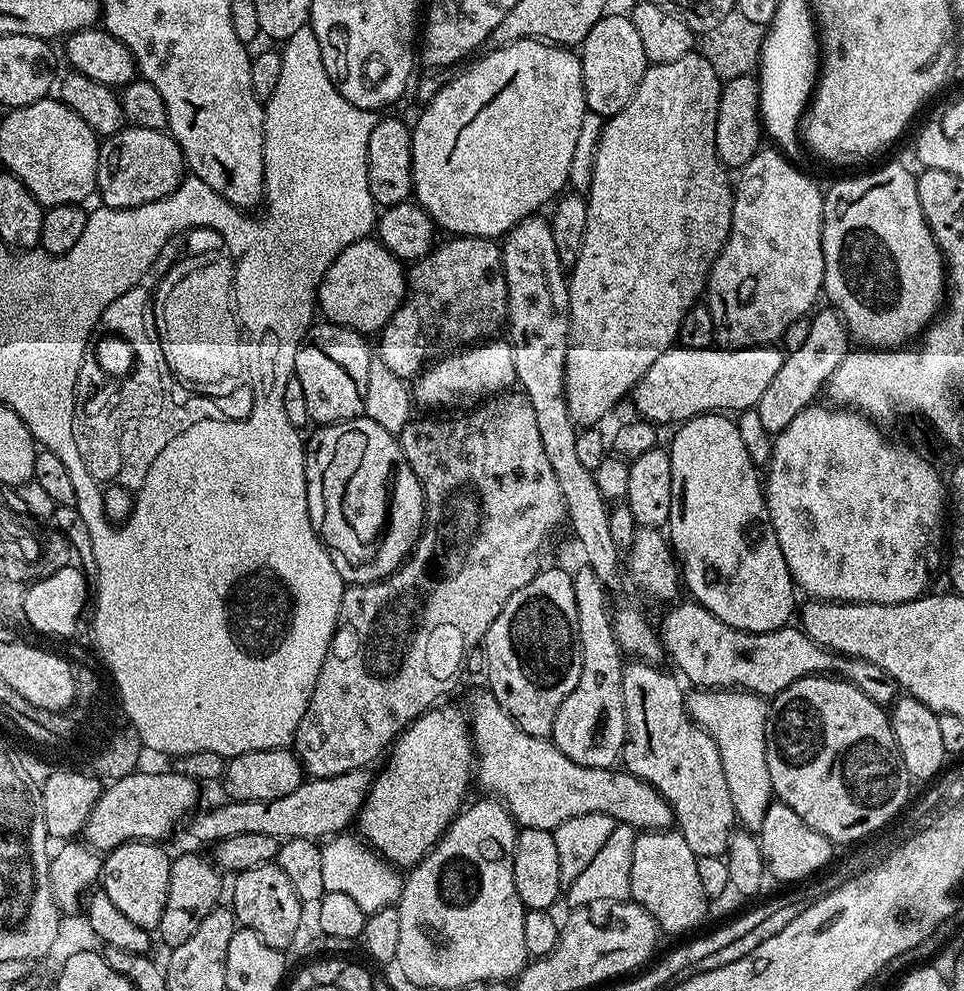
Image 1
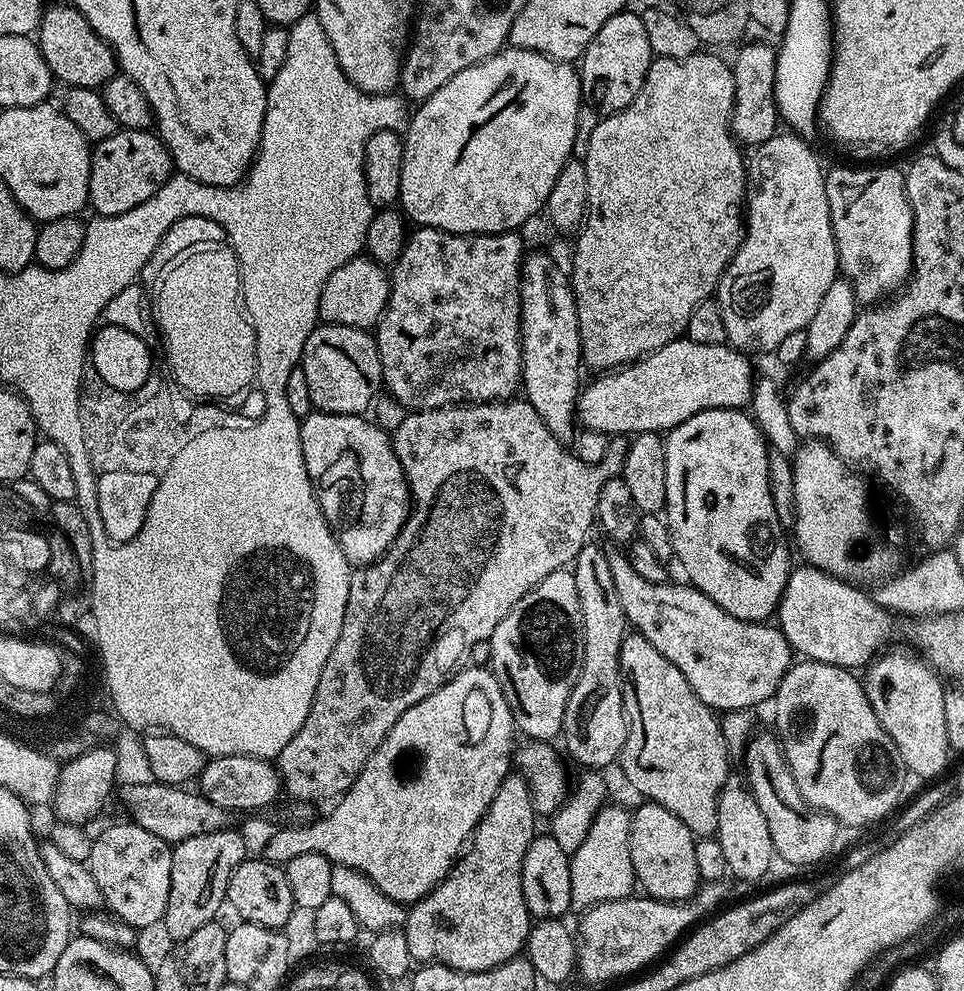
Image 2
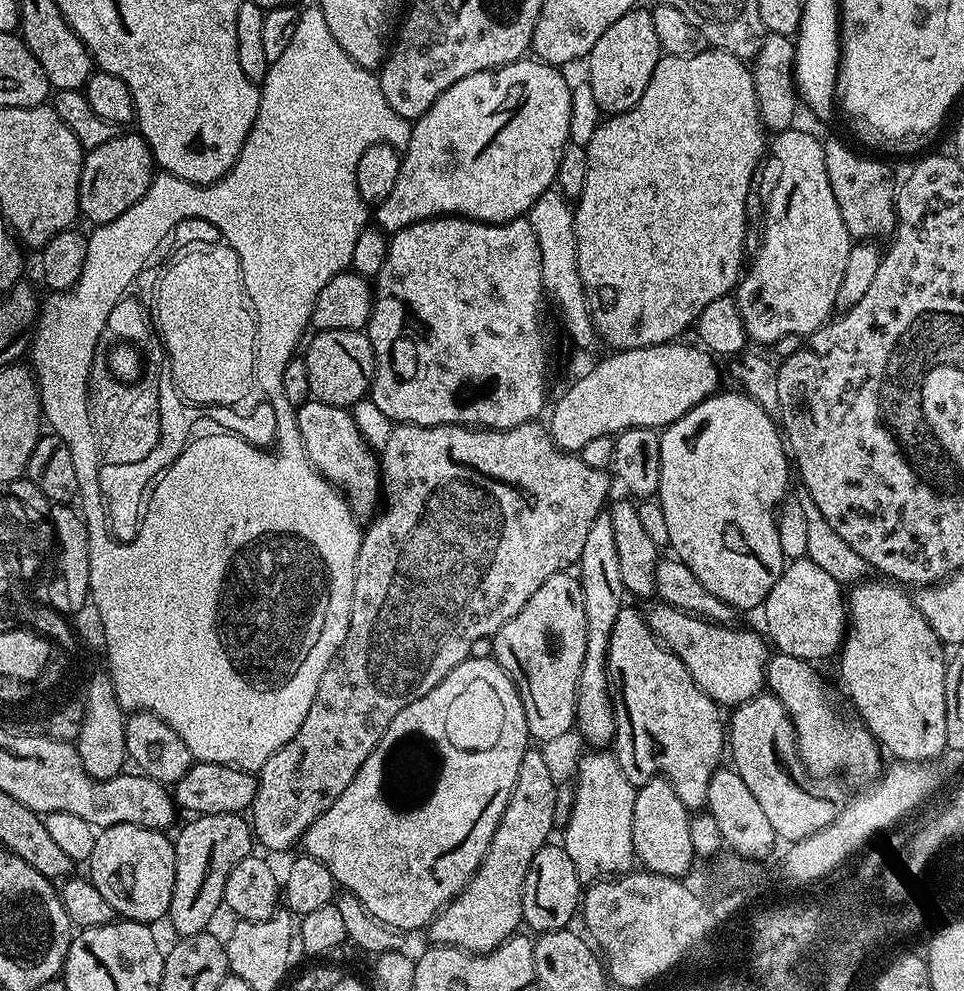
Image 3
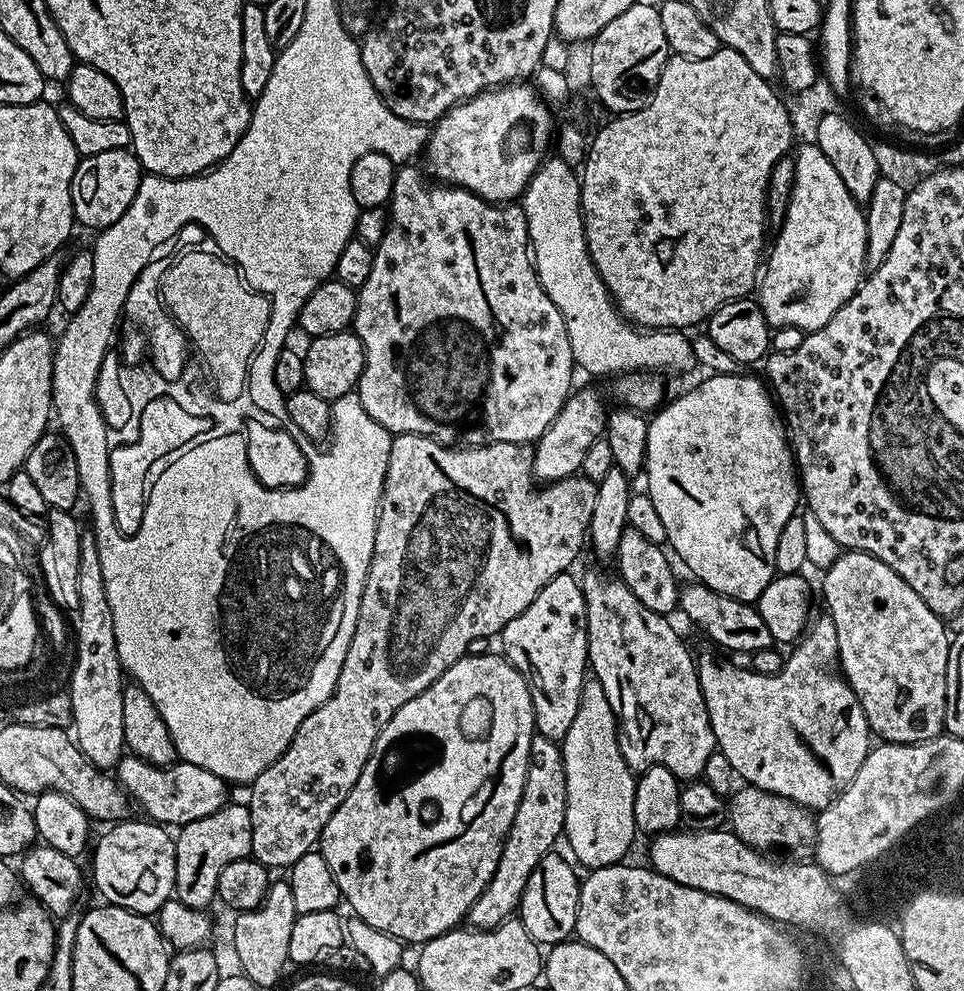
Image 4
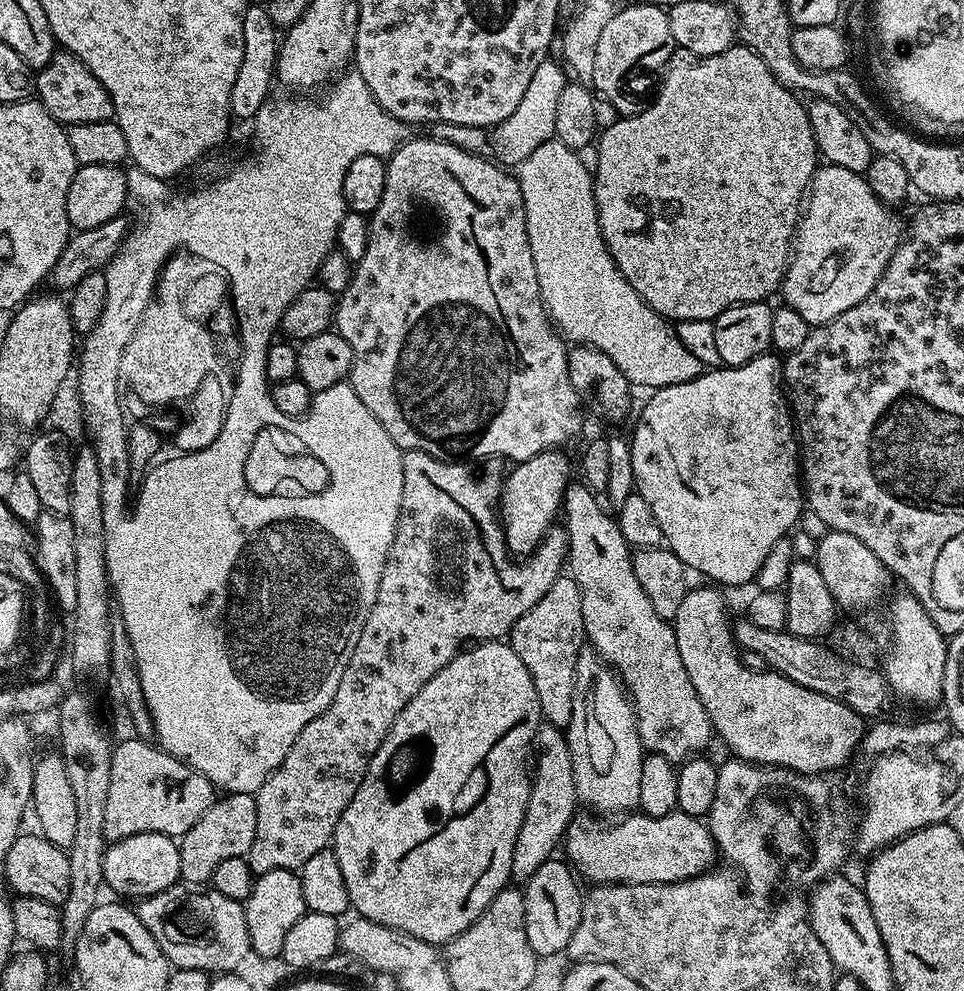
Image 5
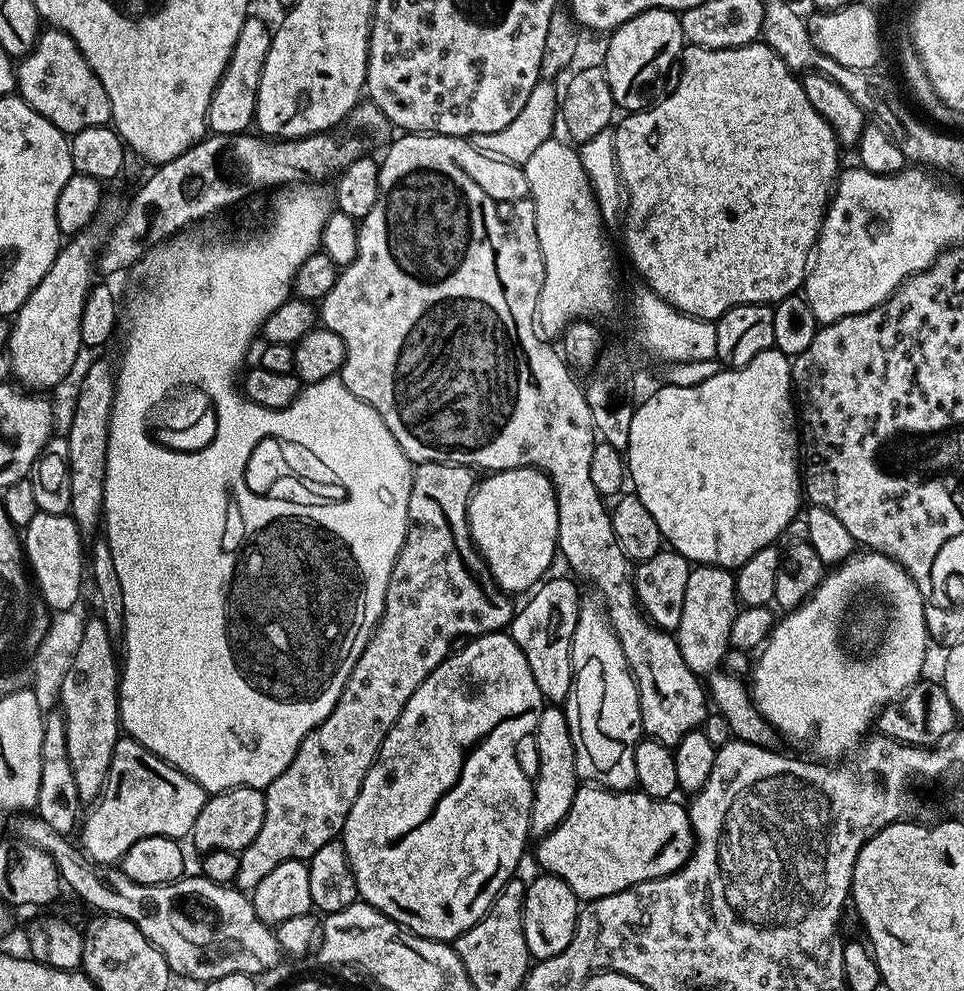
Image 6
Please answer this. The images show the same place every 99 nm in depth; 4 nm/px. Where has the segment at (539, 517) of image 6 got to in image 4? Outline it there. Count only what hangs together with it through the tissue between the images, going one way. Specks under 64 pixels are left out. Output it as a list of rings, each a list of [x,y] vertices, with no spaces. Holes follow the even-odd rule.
[[[577,387],[569,395],[568,401],[562,406],[562,410],[558,410],[558,418],[554,418],[554,422],[550,422],[547,430],[543,432],[539,440],[535,441],[532,453],[532,474],[537,481],[551,482],[577,475],[582,466],[582,458],[586,458],[586,450],[590,450],[590,446],[594,446],[594,442],[605,435],[606,407],[604,408],[603,398],[592,388],[579,388]]]

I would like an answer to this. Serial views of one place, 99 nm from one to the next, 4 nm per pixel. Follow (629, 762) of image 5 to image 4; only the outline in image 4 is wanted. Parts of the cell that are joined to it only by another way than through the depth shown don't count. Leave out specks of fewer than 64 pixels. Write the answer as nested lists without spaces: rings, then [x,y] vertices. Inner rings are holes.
[[[595,678],[584,681],[584,689],[578,702],[578,714],[574,714],[574,722],[570,722],[570,730],[564,735],[562,751],[566,770],[566,818],[563,839],[568,840],[569,850],[576,855],[575,863],[585,864],[585,869],[588,870],[621,863],[627,857],[624,855],[631,850],[636,836],[638,837],[638,829],[634,822],[634,790],[637,777],[626,758],[622,758],[616,715],[614,710],[610,710],[606,690],[602,690],[600,681]]]

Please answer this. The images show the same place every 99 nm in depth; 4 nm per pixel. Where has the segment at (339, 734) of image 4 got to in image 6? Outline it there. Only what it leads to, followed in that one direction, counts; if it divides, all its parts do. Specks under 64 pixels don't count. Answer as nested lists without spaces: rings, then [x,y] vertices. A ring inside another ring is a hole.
[[[463,464],[415,465],[412,473],[410,506],[408,507],[408,533],[404,539],[402,550],[394,562],[394,570],[390,574],[384,613],[381,614],[380,621],[376,623],[367,646],[362,650],[362,654],[358,658],[358,662],[354,666],[354,670],[350,674],[350,678],[346,682],[334,710],[330,710],[328,717],[313,732],[306,734],[302,746],[298,746],[298,754],[294,754],[294,762],[290,762],[290,766],[286,766],[286,770],[282,770],[282,774],[278,774],[278,778],[274,778],[271,786],[263,789],[266,814],[262,818],[262,830],[258,830],[258,838],[254,838],[254,842],[250,842],[250,846],[246,846],[244,851],[240,853],[235,887],[241,890],[254,889],[258,886],[258,882],[262,882],[262,878],[266,878],[266,874],[270,874],[270,870],[276,869],[282,862],[287,860],[303,860],[307,862],[312,859],[314,854],[318,854],[318,850],[322,850],[322,846],[326,846],[332,840],[337,839],[343,833],[346,814],[350,814],[350,806],[354,806],[354,798],[358,798],[358,790],[362,790],[362,782],[366,778],[370,766],[376,760],[382,742],[388,736],[388,731],[398,722],[398,718],[402,714],[406,702],[410,702],[414,690],[418,690],[418,686],[424,679],[448,657],[454,638],[456,636],[467,636],[469,638],[484,636],[488,632],[498,632],[507,629],[511,625],[514,615],[514,607],[512,608],[511,602],[508,601],[511,599],[505,593],[499,591],[495,584],[488,582],[484,585],[480,581],[479,574],[476,573],[478,570],[481,571],[482,560],[473,545],[472,537],[468,534],[468,499],[471,498],[474,487],[472,476],[474,476],[473,469],[466,468]]]

